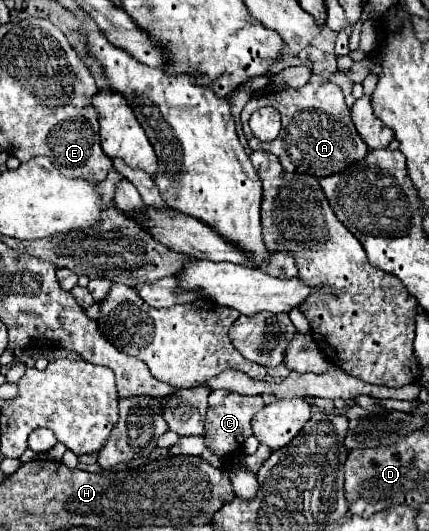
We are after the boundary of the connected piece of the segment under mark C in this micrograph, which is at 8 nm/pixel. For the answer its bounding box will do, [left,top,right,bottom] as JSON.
[168,389,264,467]

